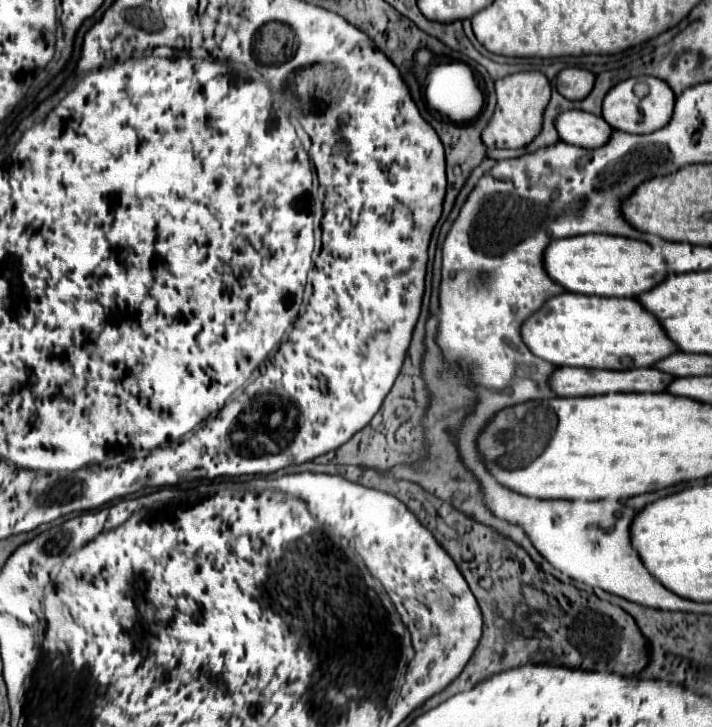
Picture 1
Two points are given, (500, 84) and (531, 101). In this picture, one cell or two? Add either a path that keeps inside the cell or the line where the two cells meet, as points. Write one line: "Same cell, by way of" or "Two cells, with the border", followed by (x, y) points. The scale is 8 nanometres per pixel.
Same cell, by way of (514, 95), (523, 102)

